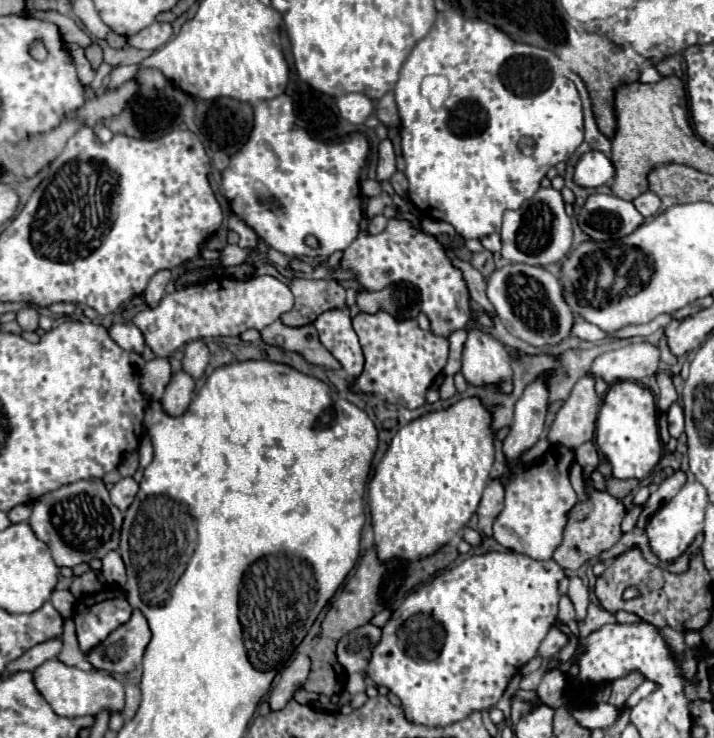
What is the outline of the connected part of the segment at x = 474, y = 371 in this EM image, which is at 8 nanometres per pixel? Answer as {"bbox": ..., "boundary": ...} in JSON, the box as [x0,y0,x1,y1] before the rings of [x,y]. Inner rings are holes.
{"bbox":[462,329,512,391],"boundary":[[[468,329],[462,349],[462,375],[472,385],[498,383],[502,391],[512,391],[512,369],[508,349],[488,331]]]}

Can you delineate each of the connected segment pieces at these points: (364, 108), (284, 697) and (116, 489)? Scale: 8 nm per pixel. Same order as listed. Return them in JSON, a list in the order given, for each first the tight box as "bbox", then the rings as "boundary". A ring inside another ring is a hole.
[{"bbox":[336,93,372,123],"boundary":[[[348,93],[348,95],[342,95],[336,99],[336,105],[338,105],[338,111],[340,111],[340,117],[350,121],[350,123],[364,123],[370,113],[372,113],[372,101],[362,95],[362,93]]]},{"bbox":[270,653,310,711],"boundary":[[[300,653],[296,655],[296,659],[288,665],[288,669],[284,669],[280,673],[280,681],[276,685],[276,689],[270,693],[270,707],[276,711],[276,709],[282,709],[294,695],[294,691],[298,691],[306,677],[310,673],[310,659],[308,655]]]},{"bbox":[110,477,138,513],"boundary":[[[122,477],[112,489],[110,489],[110,497],[112,497],[112,503],[124,513],[130,503],[134,501],[138,493],[138,483],[132,479],[132,477]]]}]

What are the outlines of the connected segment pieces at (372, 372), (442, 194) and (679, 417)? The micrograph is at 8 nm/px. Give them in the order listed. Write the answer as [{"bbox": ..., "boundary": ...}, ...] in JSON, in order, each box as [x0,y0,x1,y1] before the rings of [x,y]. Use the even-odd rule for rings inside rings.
[{"bbox":[350,311,448,409],"boundary":[[[378,311],[376,315],[358,313],[352,317],[352,325],[364,353],[364,371],[354,379],[350,389],[354,393],[382,395],[388,403],[400,403],[408,409],[422,407],[428,387],[446,365],[448,339],[432,331],[422,331],[414,319],[398,321],[386,311]]]},{"bbox":[394,9,584,239],"boundary":[[[452,9],[438,13],[436,23],[432,25],[430,33],[424,39],[420,39],[420,43],[416,43],[416,47],[410,51],[408,59],[404,61],[404,65],[400,69],[400,79],[394,87],[394,97],[396,97],[396,105],[398,105],[398,113],[400,113],[402,157],[406,159],[406,177],[410,183],[410,197],[412,197],[414,205],[424,215],[450,223],[462,239],[482,239],[490,233],[498,233],[500,225],[502,225],[504,211],[510,211],[510,209],[516,211],[526,199],[530,199],[538,191],[540,181],[546,177],[548,169],[560,161],[566,161],[576,151],[576,147],[584,141],[580,95],[578,95],[574,83],[562,75],[560,59],[548,49],[540,49],[540,47],[526,45],[526,43],[516,43],[504,31],[492,27],[490,23],[484,23],[480,19],[462,17],[458,13],[452,13]]]},{"bbox":[668,403,684,439],"boundary":[[[672,403],[672,407],[668,409],[668,433],[674,439],[678,439],[684,433],[684,413],[678,403]]]}]

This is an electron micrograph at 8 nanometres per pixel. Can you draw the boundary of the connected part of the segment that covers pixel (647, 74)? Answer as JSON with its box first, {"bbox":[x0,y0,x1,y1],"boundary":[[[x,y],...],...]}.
{"bbox":[639,63,662,83],"boundary":[[[652,63],[651,66],[646,68],[640,68],[639,66],[639,82],[641,83],[655,83],[662,79],[662,76],[660,76],[659,72],[656,69],[656,65]]]}

